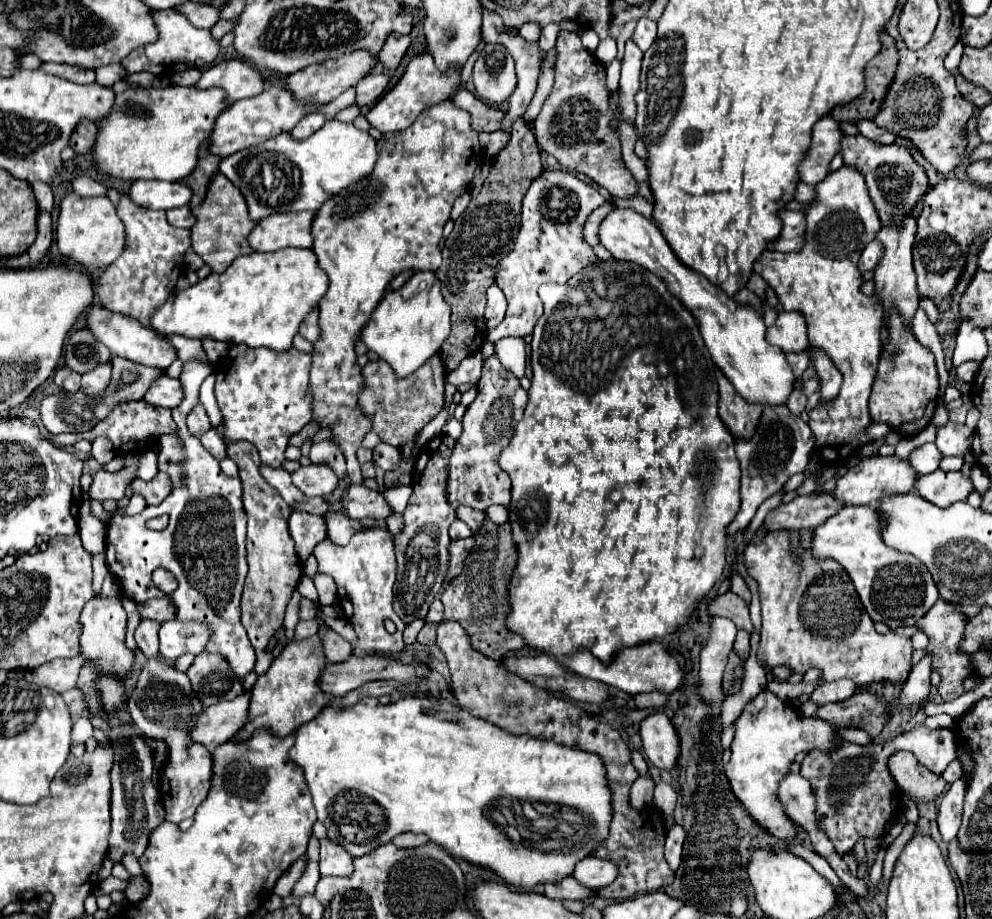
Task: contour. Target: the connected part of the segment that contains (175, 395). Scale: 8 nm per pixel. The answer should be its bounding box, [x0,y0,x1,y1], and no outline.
[145,374,183,408]

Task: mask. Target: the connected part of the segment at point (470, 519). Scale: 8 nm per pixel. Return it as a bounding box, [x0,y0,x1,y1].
[457,506,485,532]

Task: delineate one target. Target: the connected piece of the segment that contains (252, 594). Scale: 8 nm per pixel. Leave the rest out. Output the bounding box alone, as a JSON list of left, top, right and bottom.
[225,442,303,676]

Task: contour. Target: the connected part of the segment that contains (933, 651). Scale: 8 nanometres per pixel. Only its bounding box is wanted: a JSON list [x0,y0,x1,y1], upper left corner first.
[917,600,975,702]

